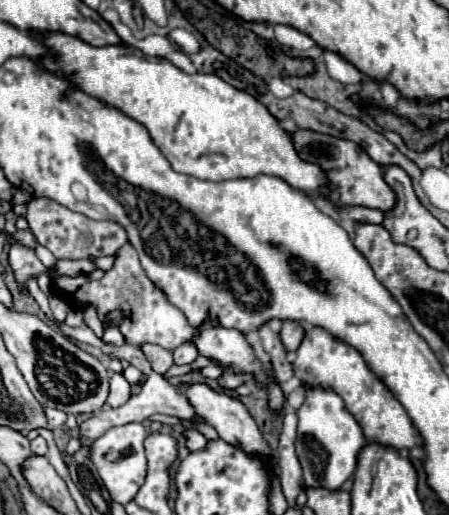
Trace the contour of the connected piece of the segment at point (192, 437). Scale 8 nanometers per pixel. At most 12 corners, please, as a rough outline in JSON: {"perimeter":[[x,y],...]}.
{"perimeter":[[187,430],[187,448],[205,450],[207,438],[197,430]]}

